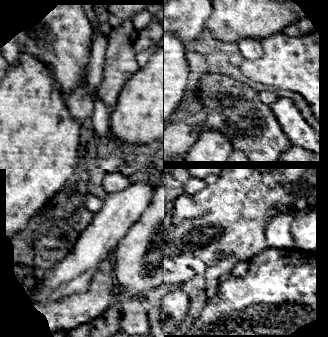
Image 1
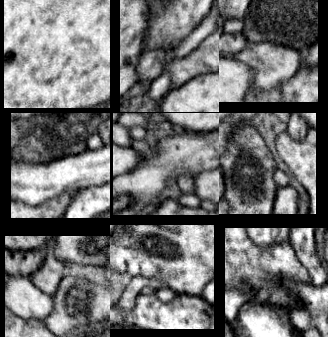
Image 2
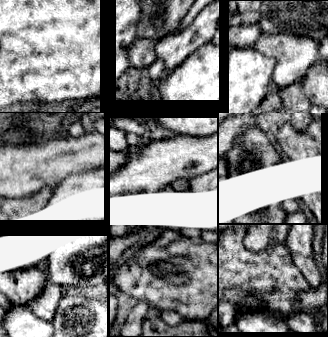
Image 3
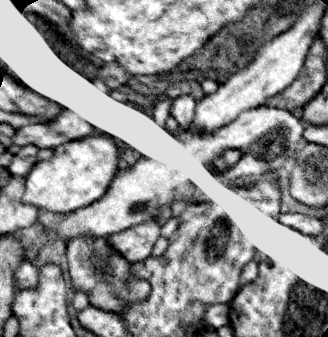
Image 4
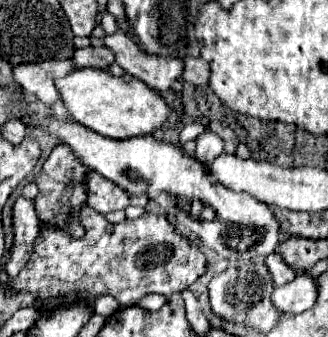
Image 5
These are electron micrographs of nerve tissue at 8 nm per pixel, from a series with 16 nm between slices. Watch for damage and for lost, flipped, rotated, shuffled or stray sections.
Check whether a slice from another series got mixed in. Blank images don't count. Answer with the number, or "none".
none

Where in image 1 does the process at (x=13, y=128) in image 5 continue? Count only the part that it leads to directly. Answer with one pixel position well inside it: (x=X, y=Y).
(x=250, y=49)

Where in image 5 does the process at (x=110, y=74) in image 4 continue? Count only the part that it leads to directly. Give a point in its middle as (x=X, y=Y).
(x=194, y=70)

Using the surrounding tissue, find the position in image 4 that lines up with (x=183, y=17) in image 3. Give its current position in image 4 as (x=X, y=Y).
(x=43, y=112)

